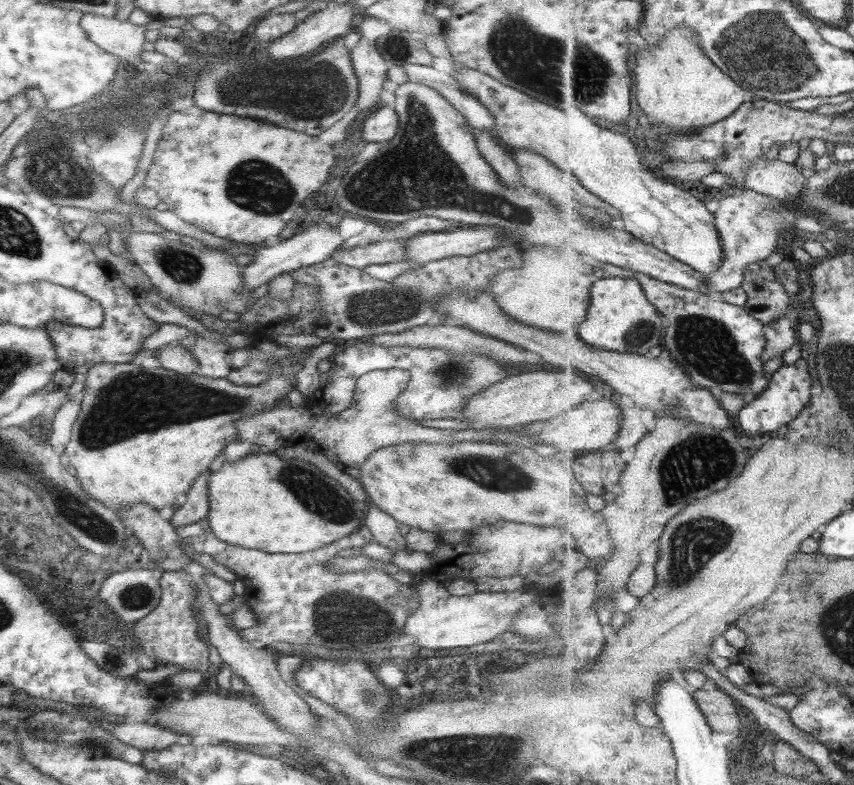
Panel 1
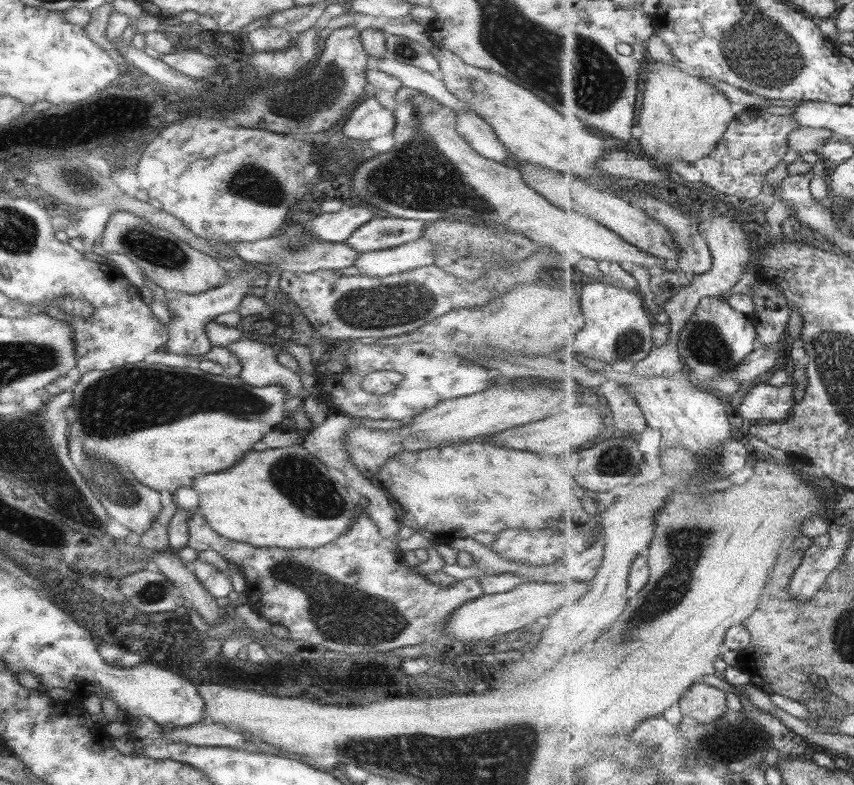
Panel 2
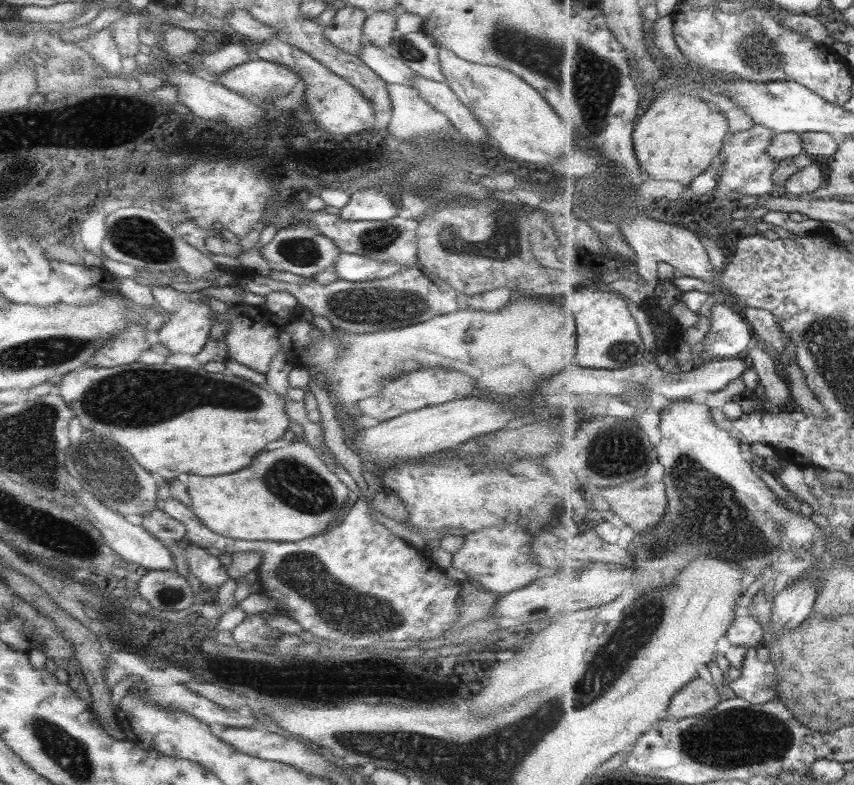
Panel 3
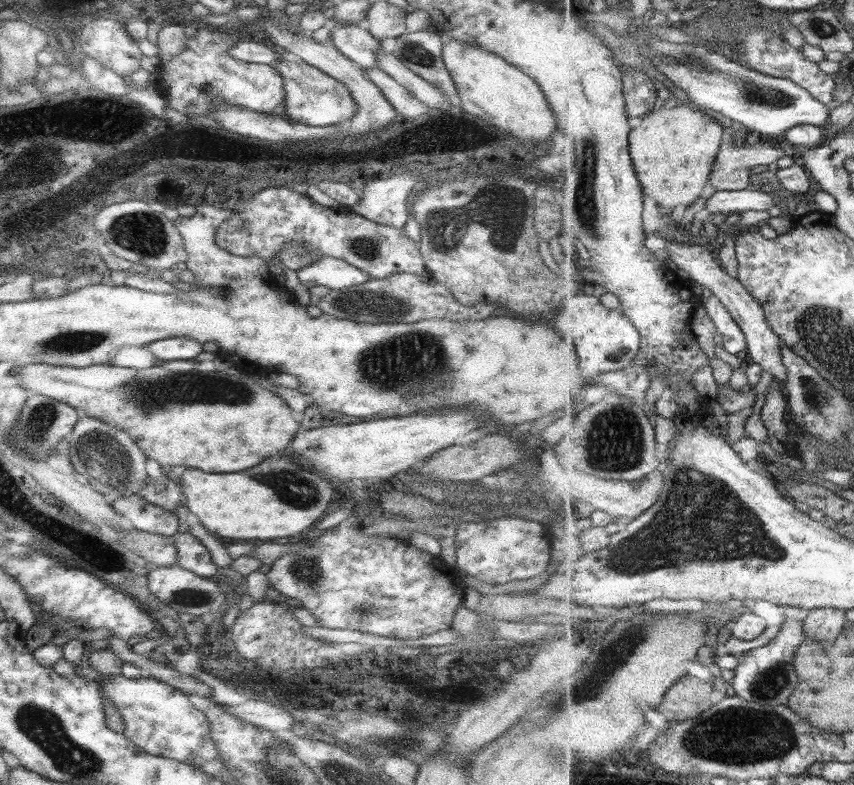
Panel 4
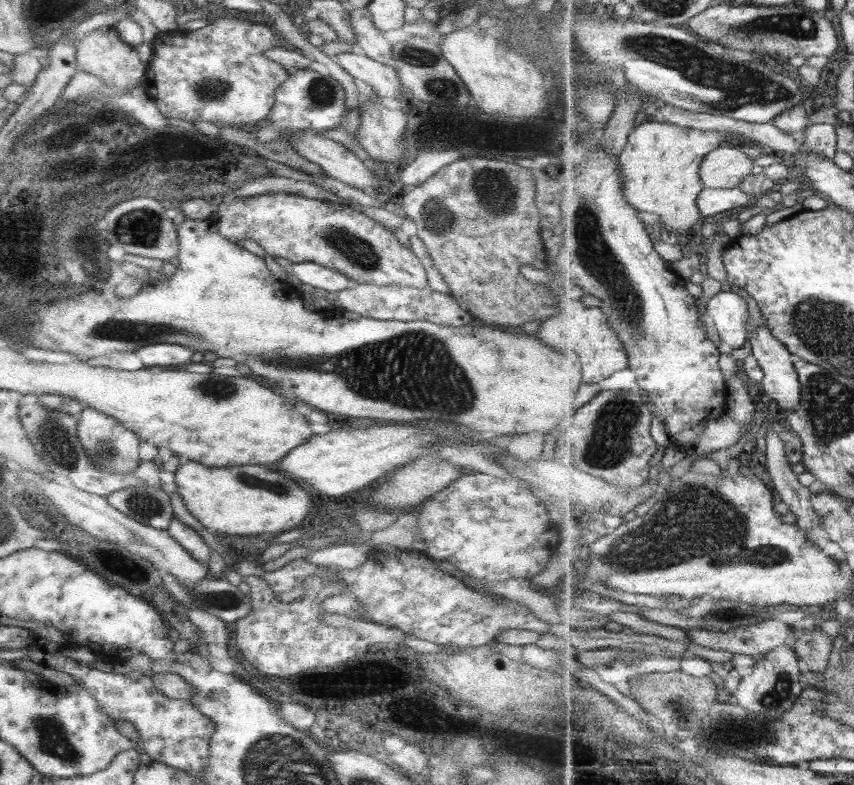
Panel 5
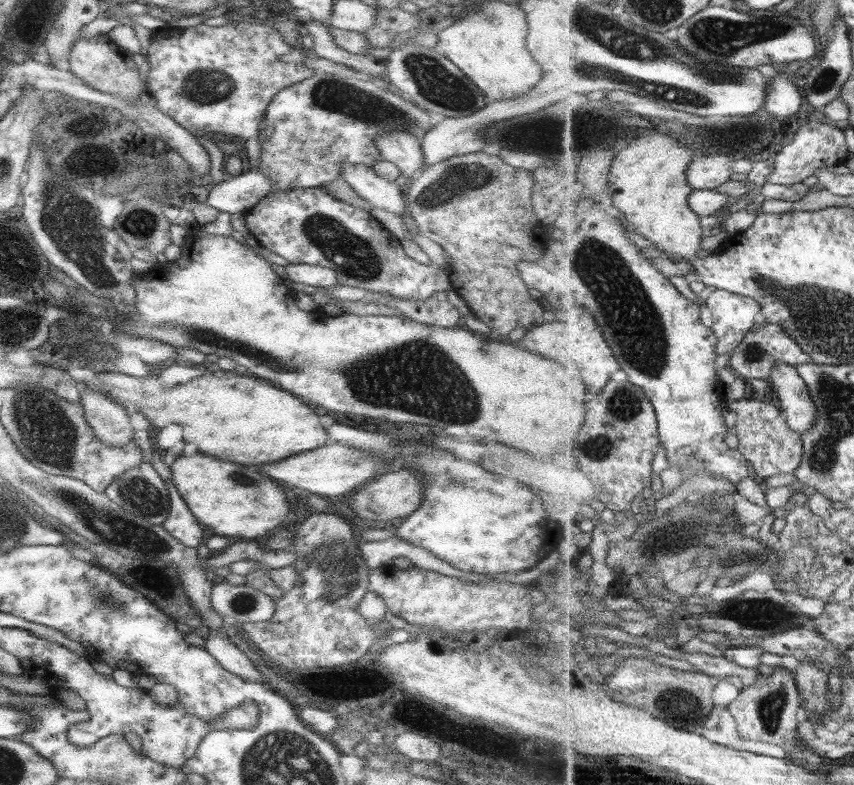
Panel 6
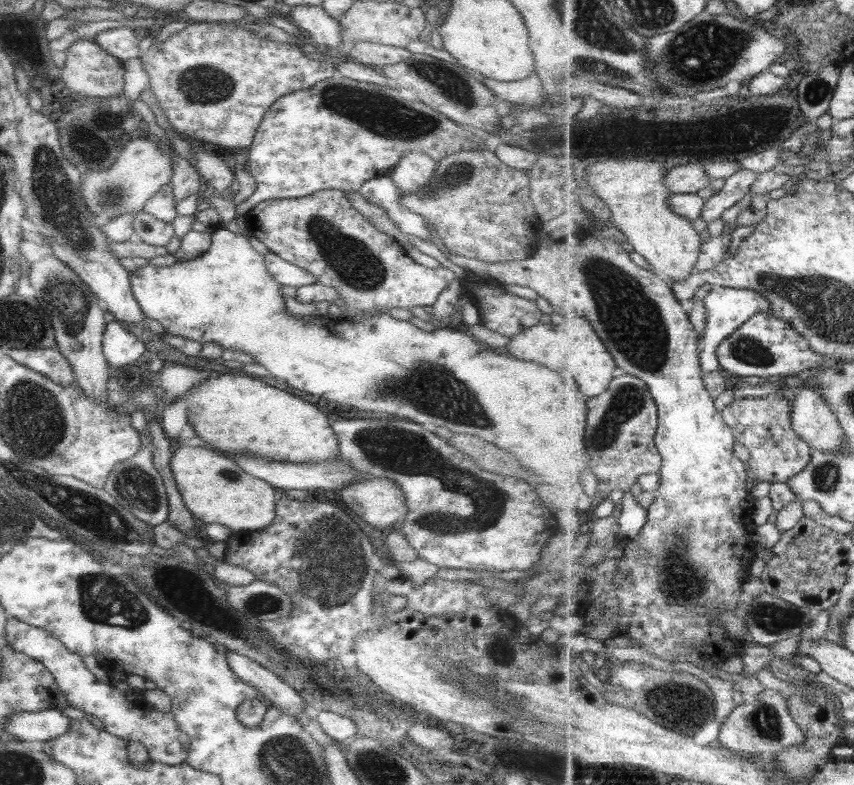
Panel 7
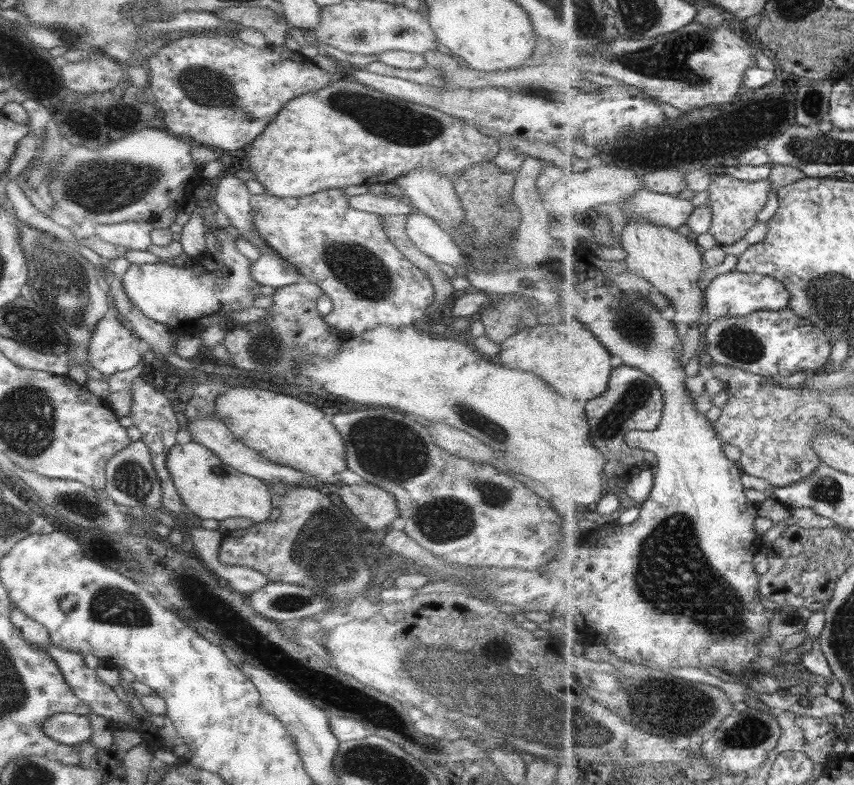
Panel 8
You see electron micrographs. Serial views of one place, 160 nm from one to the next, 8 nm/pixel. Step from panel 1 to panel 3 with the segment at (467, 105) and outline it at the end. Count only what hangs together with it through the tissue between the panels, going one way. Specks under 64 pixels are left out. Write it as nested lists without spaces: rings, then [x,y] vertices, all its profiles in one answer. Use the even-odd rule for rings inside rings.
[[[362,42],[358,48],[359,60],[386,84],[402,84],[412,87],[416,74],[400,59],[387,54],[382,48]]]

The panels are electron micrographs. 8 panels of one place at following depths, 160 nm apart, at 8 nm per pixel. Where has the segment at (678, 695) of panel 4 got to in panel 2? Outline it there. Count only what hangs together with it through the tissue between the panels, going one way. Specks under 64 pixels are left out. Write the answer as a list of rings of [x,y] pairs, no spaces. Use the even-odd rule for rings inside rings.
[[[698,684],[681,698],[681,712],[683,716],[691,716],[701,724],[715,724],[727,714],[727,696],[723,690],[713,686]]]

